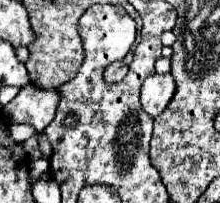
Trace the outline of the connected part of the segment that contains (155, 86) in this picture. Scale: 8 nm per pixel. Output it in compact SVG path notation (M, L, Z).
M154 74L154 76L150 76L142 84L142 92L140 92L142 110L146 114L150 114L152 118L156 118L166 108L166 104L172 100L174 88L176 86L174 86L172 74Z

